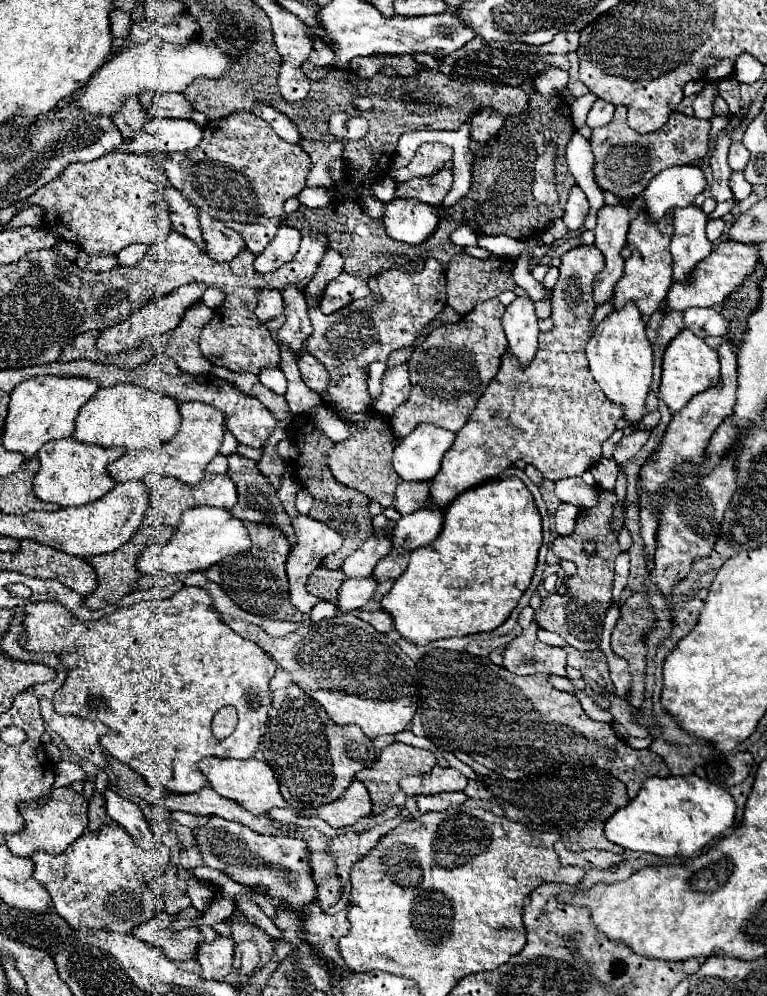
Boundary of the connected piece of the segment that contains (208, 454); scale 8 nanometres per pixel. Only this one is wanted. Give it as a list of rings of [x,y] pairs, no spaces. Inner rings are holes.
[[[184,402],[180,404],[180,416],[182,416],[182,424],[172,440],[168,440],[156,450],[124,452],[116,462],[108,466],[108,474],[116,482],[126,482],[126,480],[142,480],[146,474],[156,472],[160,476],[170,476],[190,486],[198,484],[204,476],[204,468],[218,454],[218,448],[222,446],[224,414],[202,402]]]

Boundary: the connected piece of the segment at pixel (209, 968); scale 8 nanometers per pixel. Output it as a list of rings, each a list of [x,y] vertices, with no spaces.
[[[216,936],[212,942],[204,942],[196,956],[198,964],[202,966],[202,976],[222,980],[226,974],[230,974],[234,946],[234,940],[224,936]]]

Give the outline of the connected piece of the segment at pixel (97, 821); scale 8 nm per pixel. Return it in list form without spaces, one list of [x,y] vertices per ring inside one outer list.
[[[94,792],[90,806],[88,806],[88,830],[96,832],[102,826],[112,826],[114,820],[106,814],[106,804],[104,804],[104,796],[100,792]]]

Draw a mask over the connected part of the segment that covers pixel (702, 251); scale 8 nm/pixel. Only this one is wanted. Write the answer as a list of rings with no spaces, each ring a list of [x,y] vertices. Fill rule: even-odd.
[[[692,204],[678,208],[674,210],[672,226],[672,282],[688,284],[696,264],[712,252],[712,244],[706,238],[706,214]]]

